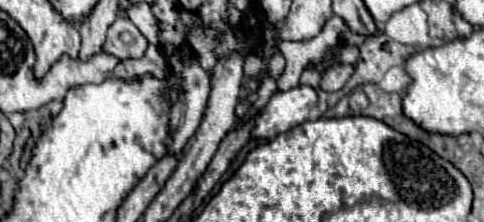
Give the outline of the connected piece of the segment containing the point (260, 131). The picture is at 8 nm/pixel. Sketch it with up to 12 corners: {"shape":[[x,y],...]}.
{"shape":[[311,86],[275,92],[253,138],[275,138],[303,124],[317,106]]}

